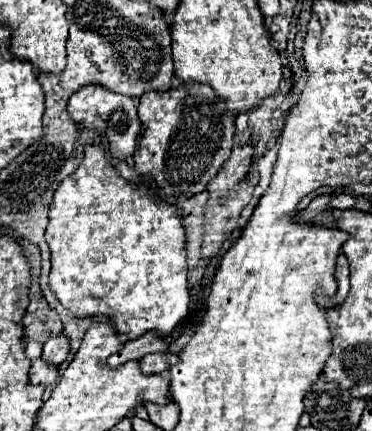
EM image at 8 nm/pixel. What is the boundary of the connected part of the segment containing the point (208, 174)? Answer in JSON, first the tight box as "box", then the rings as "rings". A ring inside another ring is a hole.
{"box":[133,82,235,198],"rings":[[[183,82],[177,88],[171,88],[167,92],[147,92],[141,96],[139,120],[143,130],[141,130],[139,146],[133,154],[135,170],[143,178],[153,180],[159,192],[163,192],[169,198],[183,198],[183,196],[189,198],[203,192],[209,180],[215,178],[215,174],[231,154],[235,116],[225,110],[225,102],[219,96],[215,96],[211,86],[197,84],[197,82]]]}

